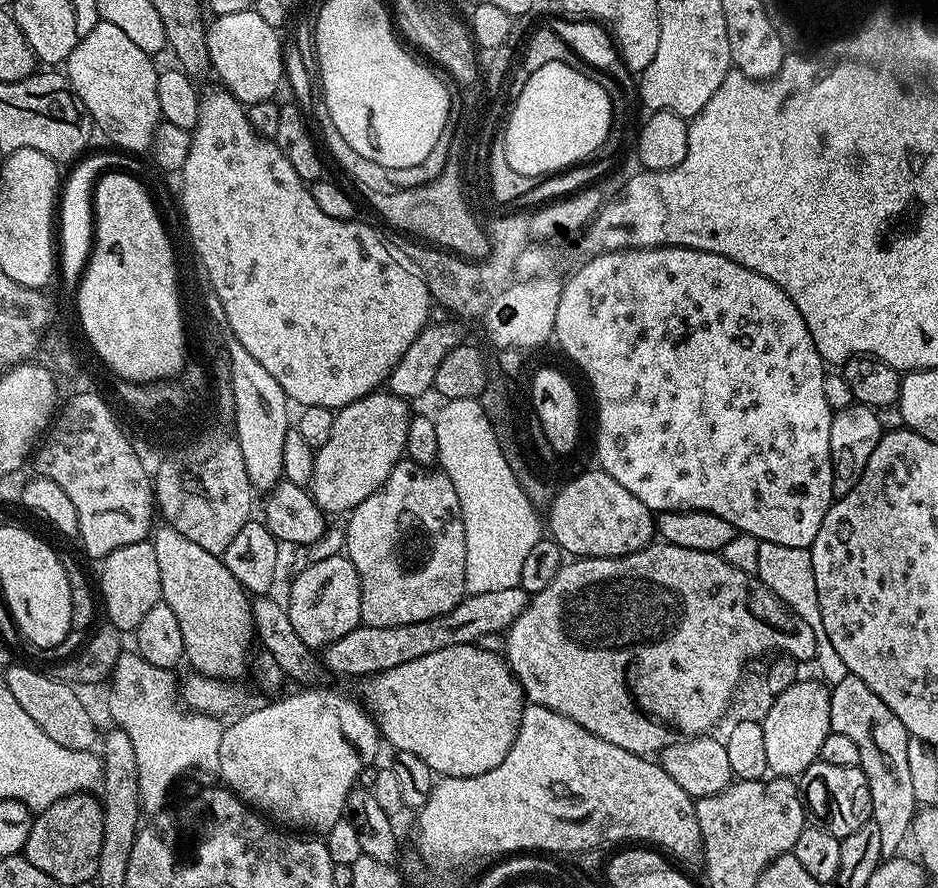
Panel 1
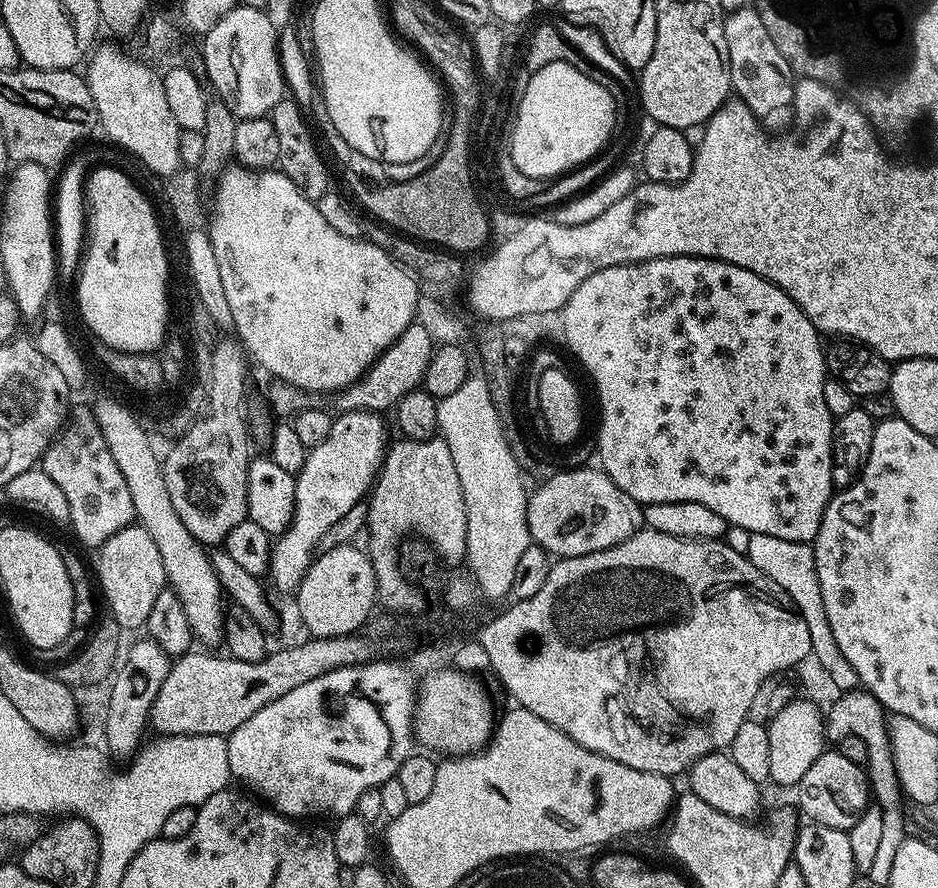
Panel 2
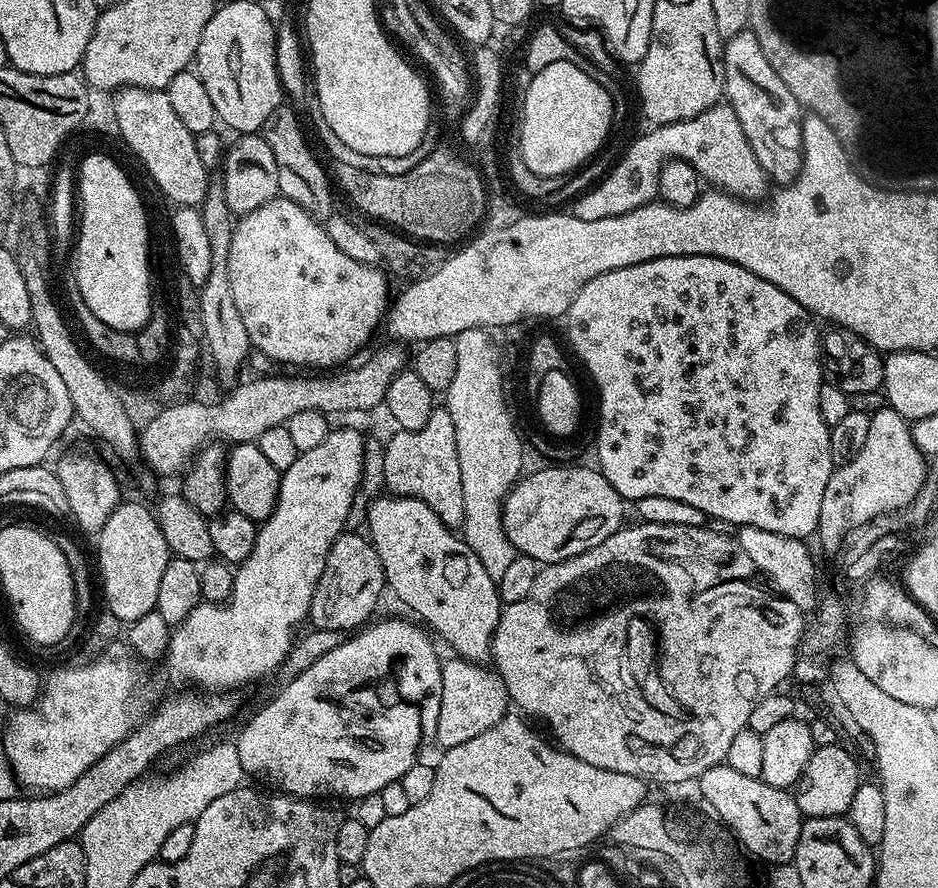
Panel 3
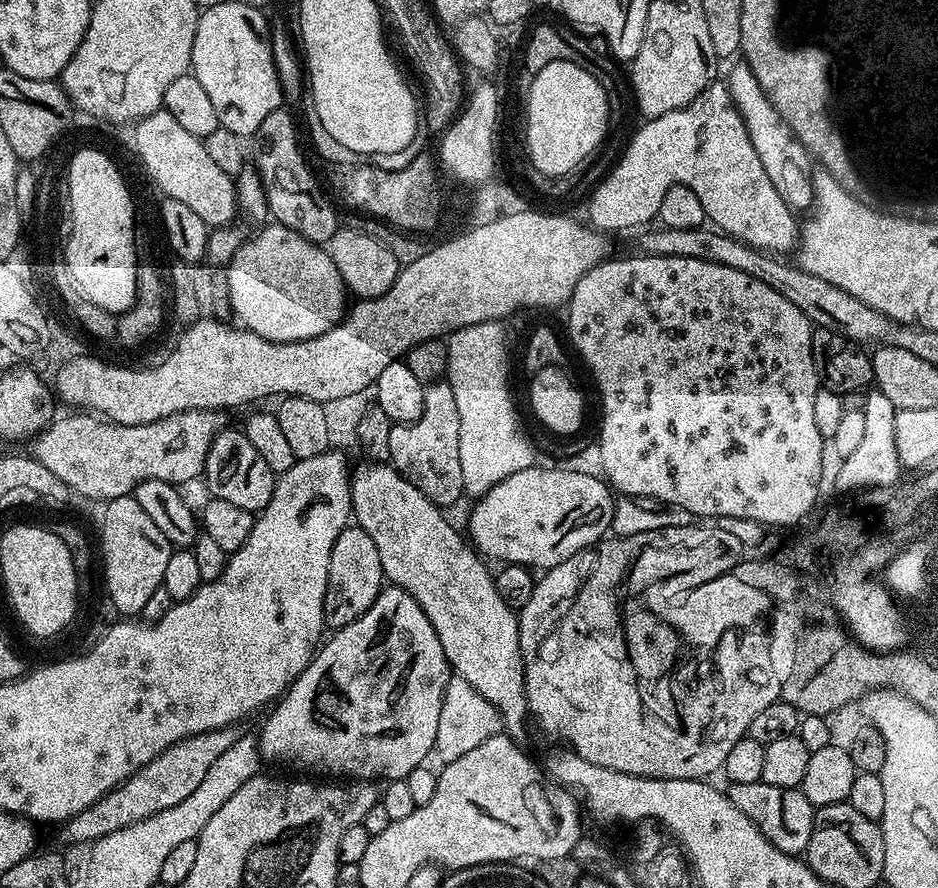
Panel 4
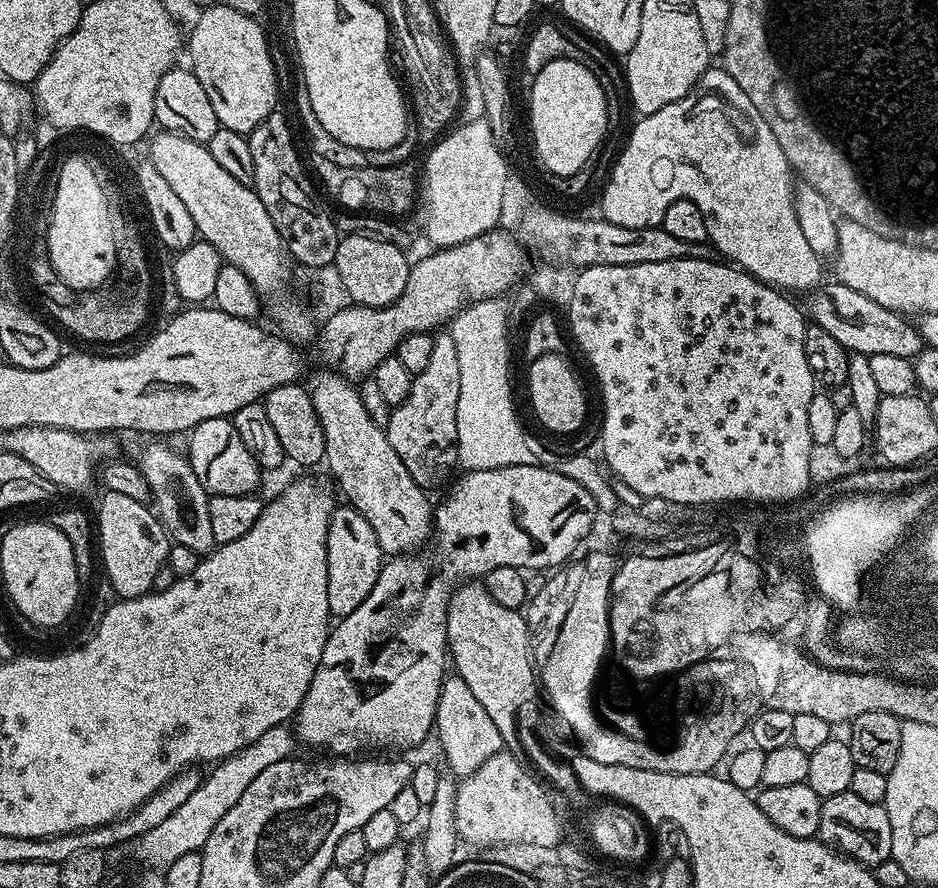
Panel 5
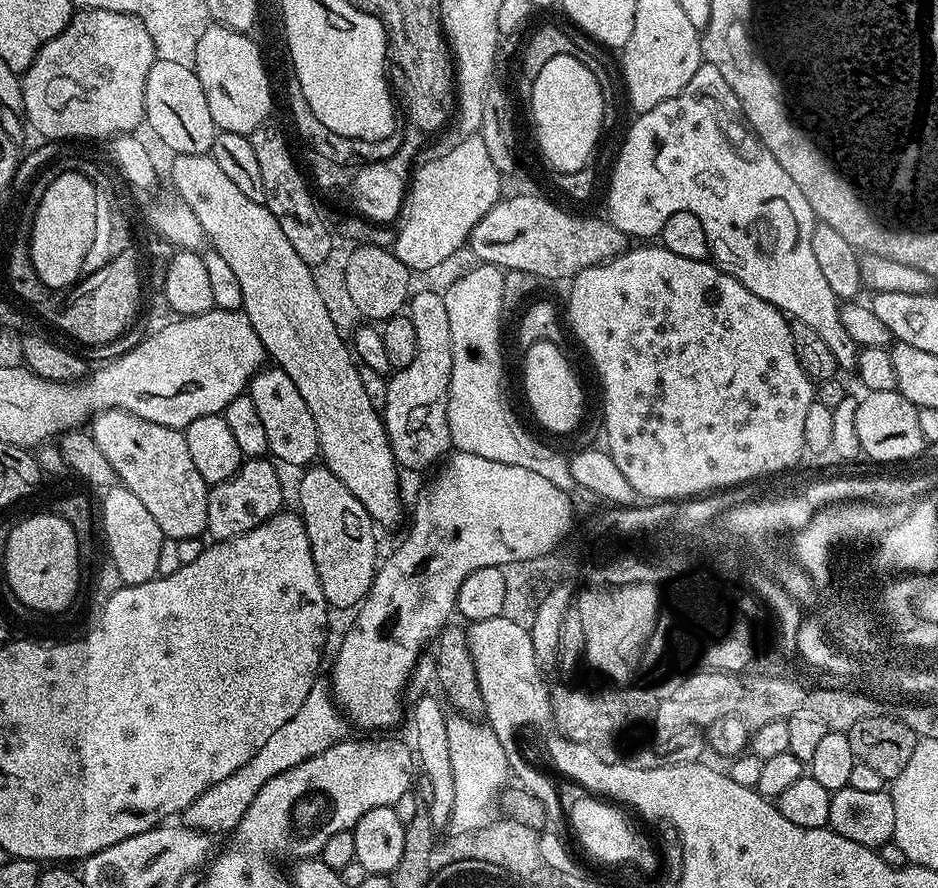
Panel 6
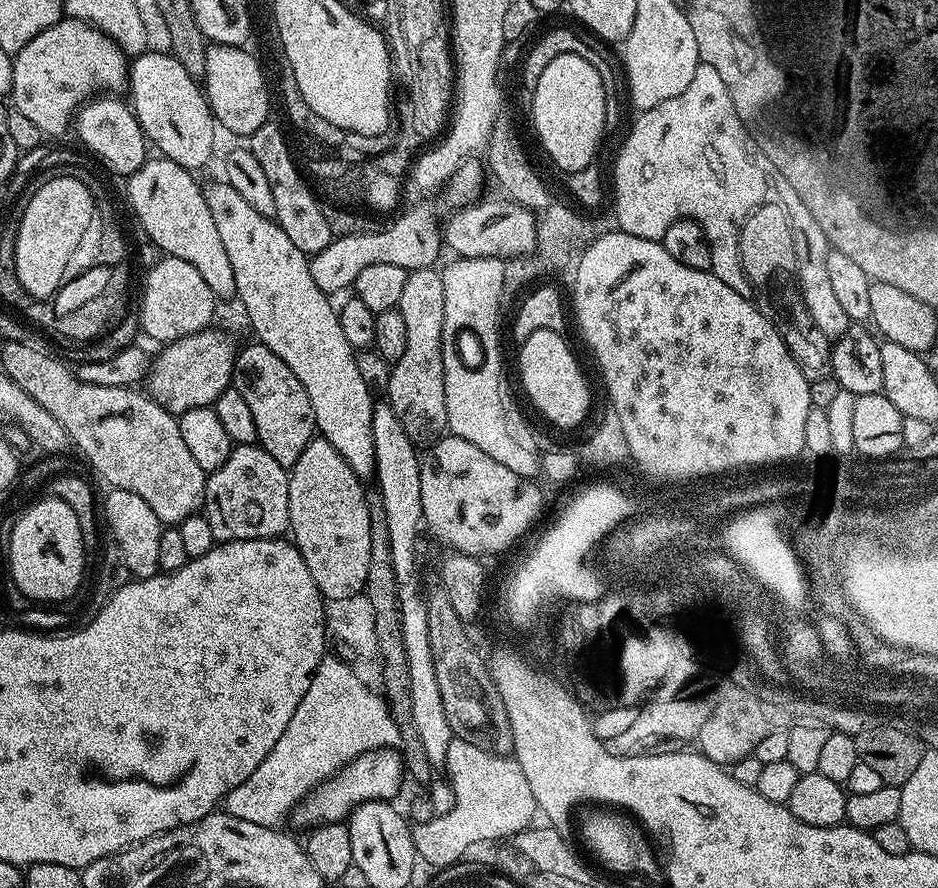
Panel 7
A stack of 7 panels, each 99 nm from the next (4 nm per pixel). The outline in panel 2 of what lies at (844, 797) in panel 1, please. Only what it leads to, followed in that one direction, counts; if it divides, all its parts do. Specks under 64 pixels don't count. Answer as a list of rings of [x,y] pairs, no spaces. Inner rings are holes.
[[[825,750],[802,774],[802,778],[794,785],[796,800],[805,812],[807,819],[814,824],[850,829],[854,822],[870,807],[870,785],[867,771],[861,765],[850,762],[850,758],[842,758],[838,750]]]

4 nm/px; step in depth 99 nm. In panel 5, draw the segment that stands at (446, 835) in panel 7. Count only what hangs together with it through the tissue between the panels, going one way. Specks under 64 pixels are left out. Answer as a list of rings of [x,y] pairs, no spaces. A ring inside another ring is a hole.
[[[450,674],[445,677],[440,688],[438,706],[435,710],[434,734],[440,744],[447,767],[453,775],[463,778],[473,773],[478,766],[494,754],[503,751],[498,726],[478,703],[466,682],[460,676]]]

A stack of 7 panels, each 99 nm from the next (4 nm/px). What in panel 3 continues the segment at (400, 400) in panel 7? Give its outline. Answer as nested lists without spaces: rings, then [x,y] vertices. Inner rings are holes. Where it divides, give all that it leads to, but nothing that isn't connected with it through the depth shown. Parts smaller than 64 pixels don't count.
[[[433,407],[430,414],[430,422],[426,422],[426,426],[422,426],[422,430],[410,430],[409,432],[393,431],[393,436],[386,440],[384,444],[384,457],[386,458],[386,478],[384,479],[385,489],[393,496],[414,496],[422,502],[426,502],[426,506],[430,506],[430,510],[434,510],[434,514],[438,514],[438,518],[442,518],[442,522],[447,528],[453,530],[459,529],[464,523],[464,503],[462,502],[462,470],[458,466],[458,450],[456,449],[456,439],[454,438],[454,422],[450,418],[447,407]]]

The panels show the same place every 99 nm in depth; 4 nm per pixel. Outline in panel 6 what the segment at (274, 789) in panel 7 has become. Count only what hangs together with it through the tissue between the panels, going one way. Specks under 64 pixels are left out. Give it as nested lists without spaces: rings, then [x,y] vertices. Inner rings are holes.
[[[317,678],[306,702],[302,702],[302,710],[298,710],[298,714],[294,714],[294,718],[290,718],[286,726],[280,727],[266,741],[266,746],[262,746],[262,750],[258,750],[258,754],[254,754],[254,758],[250,758],[250,762],[242,766],[242,770],[234,770],[230,778],[222,778],[222,782],[206,789],[182,814],[183,823],[209,834],[217,834],[223,828],[236,828],[242,820],[242,814],[250,810],[250,802],[254,802],[258,790],[262,790],[262,786],[266,786],[270,778],[306,762],[306,758],[314,754],[322,754],[322,750],[330,750],[330,746],[345,739],[344,724],[346,725],[345,717],[332,698],[329,681]]]

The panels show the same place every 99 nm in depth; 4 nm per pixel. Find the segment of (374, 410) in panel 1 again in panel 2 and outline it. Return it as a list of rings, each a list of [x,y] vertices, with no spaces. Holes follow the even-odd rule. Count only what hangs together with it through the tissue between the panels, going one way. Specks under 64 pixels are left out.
[[[341,412],[333,419],[330,435],[320,445],[309,448],[302,470],[295,473],[296,505],[292,521],[283,534],[275,537],[272,546],[270,577],[272,576],[273,582],[282,591],[291,593],[300,587],[302,578],[308,573],[308,568],[313,562],[314,553],[319,549],[322,534],[326,534],[326,530],[330,530],[334,522],[338,522],[351,508],[369,495],[390,444],[388,432],[384,429],[384,419],[385,417],[378,412]]]

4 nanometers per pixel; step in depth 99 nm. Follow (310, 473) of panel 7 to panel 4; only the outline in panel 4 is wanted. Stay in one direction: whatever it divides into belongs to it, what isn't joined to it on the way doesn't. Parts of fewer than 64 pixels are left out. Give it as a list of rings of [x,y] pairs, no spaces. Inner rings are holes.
[[[359,526],[343,528],[334,542],[334,550],[330,550],[330,570],[326,578],[326,598],[324,599],[324,623],[329,629],[350,626],[378,598],[386,581],[382,570],[382,558],[378,558],[378,550],[370,534]]]

